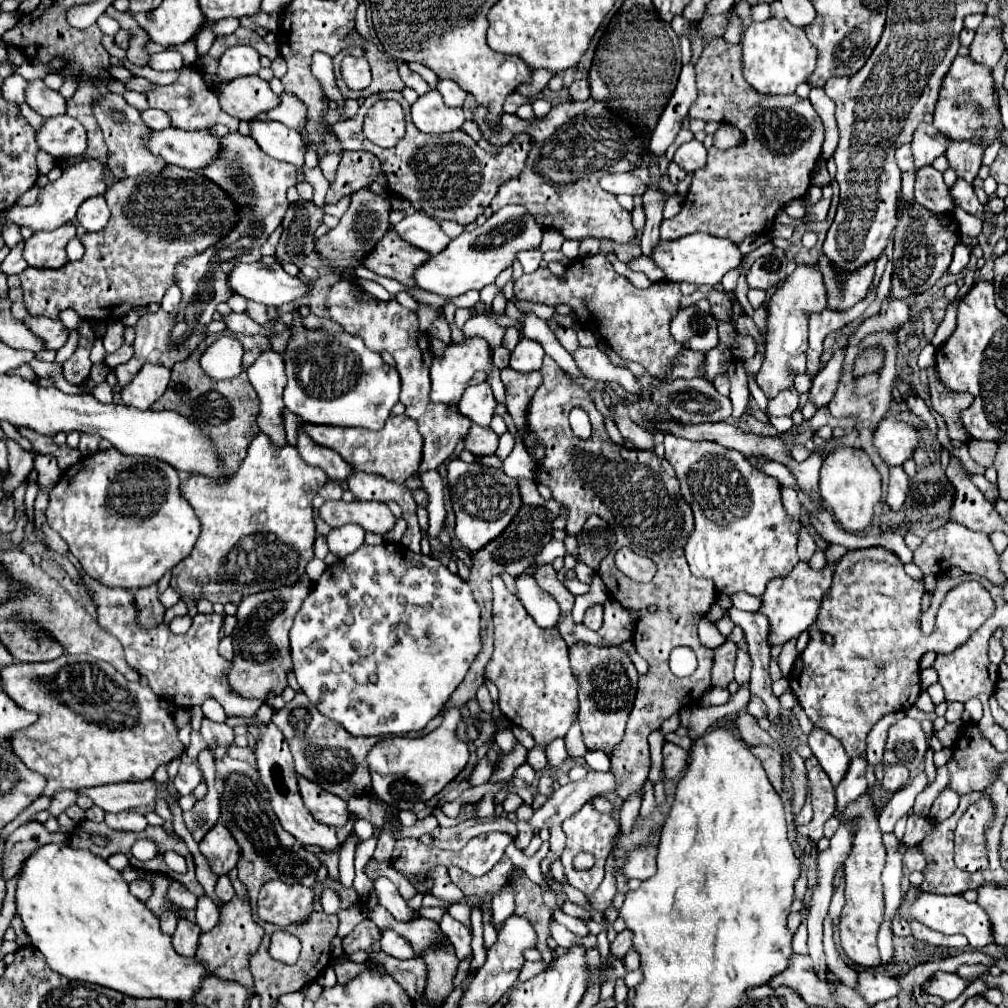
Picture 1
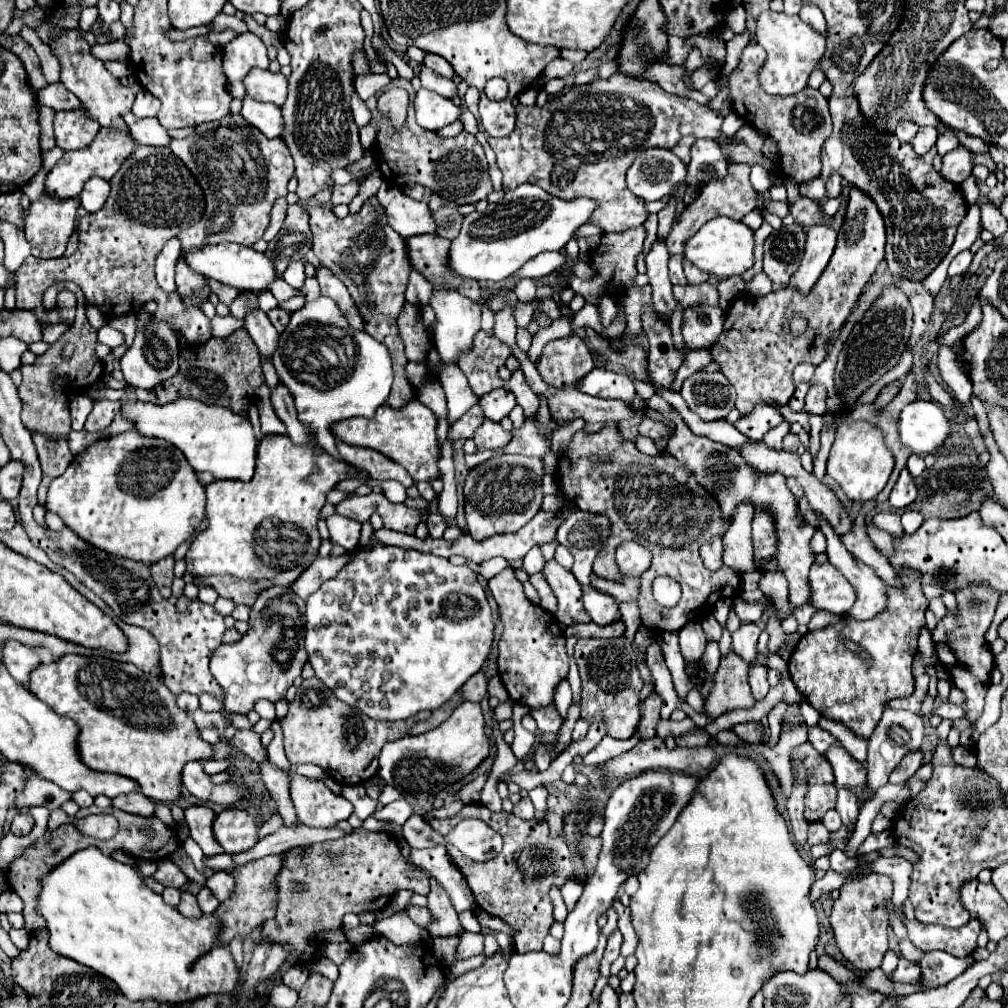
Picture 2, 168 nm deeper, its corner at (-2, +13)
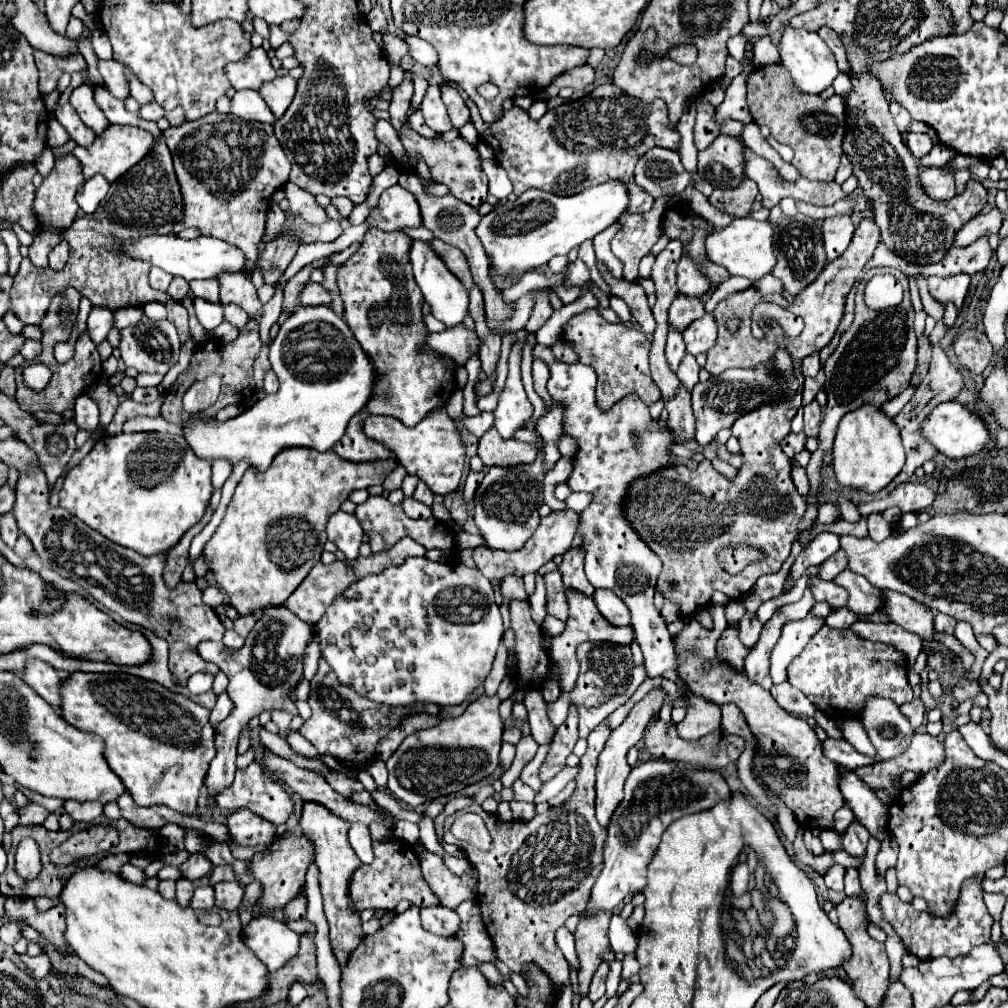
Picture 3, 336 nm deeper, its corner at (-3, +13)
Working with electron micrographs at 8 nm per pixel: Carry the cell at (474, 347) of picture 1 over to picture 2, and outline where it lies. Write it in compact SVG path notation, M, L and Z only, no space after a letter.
M436 285L432 289L430 307L436 313L434 325L434 345L442 357L442 361L456 361L460 351L470 351L474 335L480 331L480 305L458 293L448 285Z

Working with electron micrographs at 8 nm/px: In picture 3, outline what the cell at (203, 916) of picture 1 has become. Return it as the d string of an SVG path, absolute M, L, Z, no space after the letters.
M197 887L195 895L191 899L193 909L211 909L215 905L215 895L213 887Z

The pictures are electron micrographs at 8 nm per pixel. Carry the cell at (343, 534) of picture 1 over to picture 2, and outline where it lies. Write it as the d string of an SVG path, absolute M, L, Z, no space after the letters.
M330 515L326 519L326 525L328 525L328 531L330 531L330 537L334 543L342 545L346 551L354 551L356 545L358 545L358 537L360 537L360 523L358 521L352 521L344 515Z

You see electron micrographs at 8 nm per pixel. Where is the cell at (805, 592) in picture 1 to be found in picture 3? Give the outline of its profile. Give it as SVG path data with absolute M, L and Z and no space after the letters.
M845 569L841 571L833 583L841 585L847 593L849 593L849 601L847 601L847 607L853 611L853 613L865 613L865 615L871 615L879 609L881 601L879 601L879 589L873 587L865 577Z

